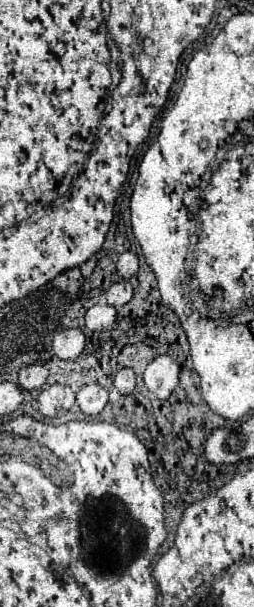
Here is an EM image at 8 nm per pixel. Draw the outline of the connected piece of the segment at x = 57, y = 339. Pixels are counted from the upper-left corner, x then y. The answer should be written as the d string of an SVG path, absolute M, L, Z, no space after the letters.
M64 329L54 335L52 351L60 359L76 359L82 353L84 343L86 343L86 337L80 329Z

